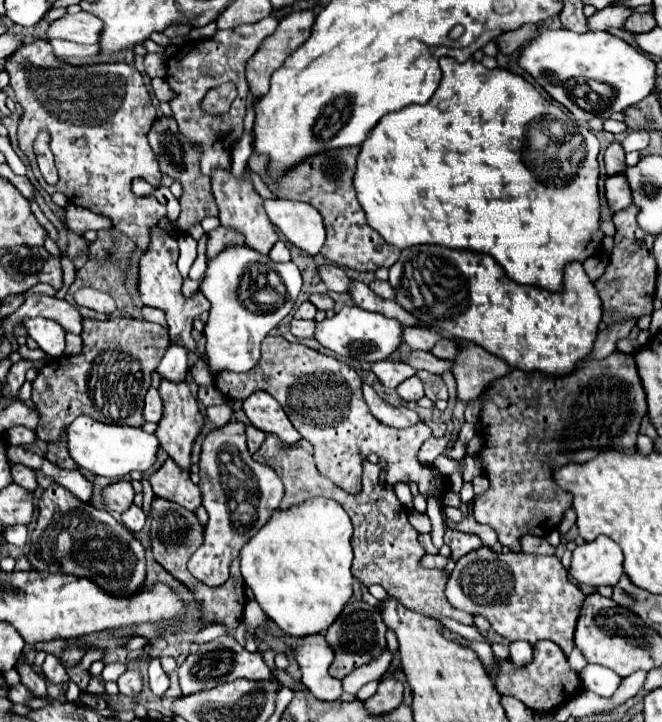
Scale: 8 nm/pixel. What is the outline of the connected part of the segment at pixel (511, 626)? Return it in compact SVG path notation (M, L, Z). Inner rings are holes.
M480 547L456 561L446 585L446 597L452 607L486 617L492 629L510 641L528 641L536 645L548 639L556 643L564 655L570 655L574 649L572 633L584 603L584 593L570 581L568 571L556 555L504 555Z

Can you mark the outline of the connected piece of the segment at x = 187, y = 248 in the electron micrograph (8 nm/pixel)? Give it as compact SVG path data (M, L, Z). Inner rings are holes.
M187 233L180 235L177 241L179 245L177 266L182 277L186 278L197 257L197 241Z

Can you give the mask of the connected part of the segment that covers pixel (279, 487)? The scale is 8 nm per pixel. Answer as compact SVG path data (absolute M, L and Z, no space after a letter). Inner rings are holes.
M230 421L206 435L200 453L200 491L202 505L208 513L208 525L202 547L190 557L188 571L206 585L222 585L228 579L228 567L238 557L240 545L256 533L264 521L280 507L284 485L276 471L260 461L254 461L246 449L246 425Z

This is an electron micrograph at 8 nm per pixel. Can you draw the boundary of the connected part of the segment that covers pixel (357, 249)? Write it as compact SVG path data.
M360 147L356 149L336 149L336 153L320 153L320 157L312 157L312 161L304 161L296 173L288 173L280 185L272 185L268 177L264 177L264 157L252 157L248 159L248 167L256 171L270 191L276 197L284 199L294 199L294 201L304 201L312 205L324 219L326 227L326 243L322 247L322 255L334 263L334 265L344 265L356 271L374 271L378 267L388 267L396 257L400 255L400 249L392 249L368 223L364 221L364 211L360 209L360 203L356 201L356 193L352 187L352 173L356 167L356 157L358 157Z

